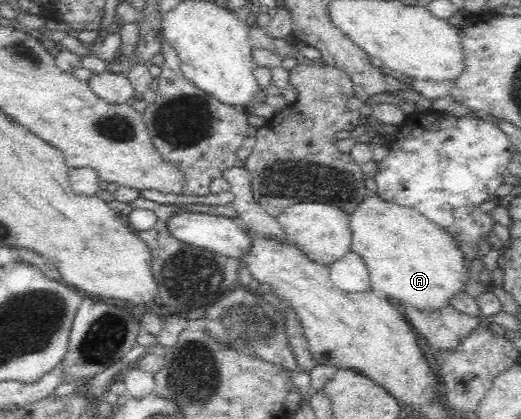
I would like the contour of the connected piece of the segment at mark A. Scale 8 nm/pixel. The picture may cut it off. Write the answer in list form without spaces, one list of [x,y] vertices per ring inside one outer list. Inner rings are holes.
[[[367,190],[364,199],[347,214],[350,229],[350,250],[355,252],[367,266],[371,289],[378,296],[394,298],[400,305],[411,304],[420,310],[432,310],[440,304],[449,304],[450,297],[467,289],[468,276],[462,267],[462,253],[452,237],[435,222],[424,217],[412,207],[388,201],[378,192]]]

